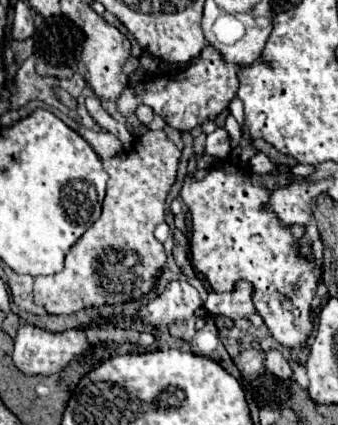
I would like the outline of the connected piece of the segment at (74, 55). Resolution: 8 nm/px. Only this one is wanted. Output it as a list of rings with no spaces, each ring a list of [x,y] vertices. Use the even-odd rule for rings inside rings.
[[[45,18],[39,22],[35,34],[37,72],[41,76],[55,76],[59,80],[71,78],[77,72],[81,58],[83,34],[67,18]]]

